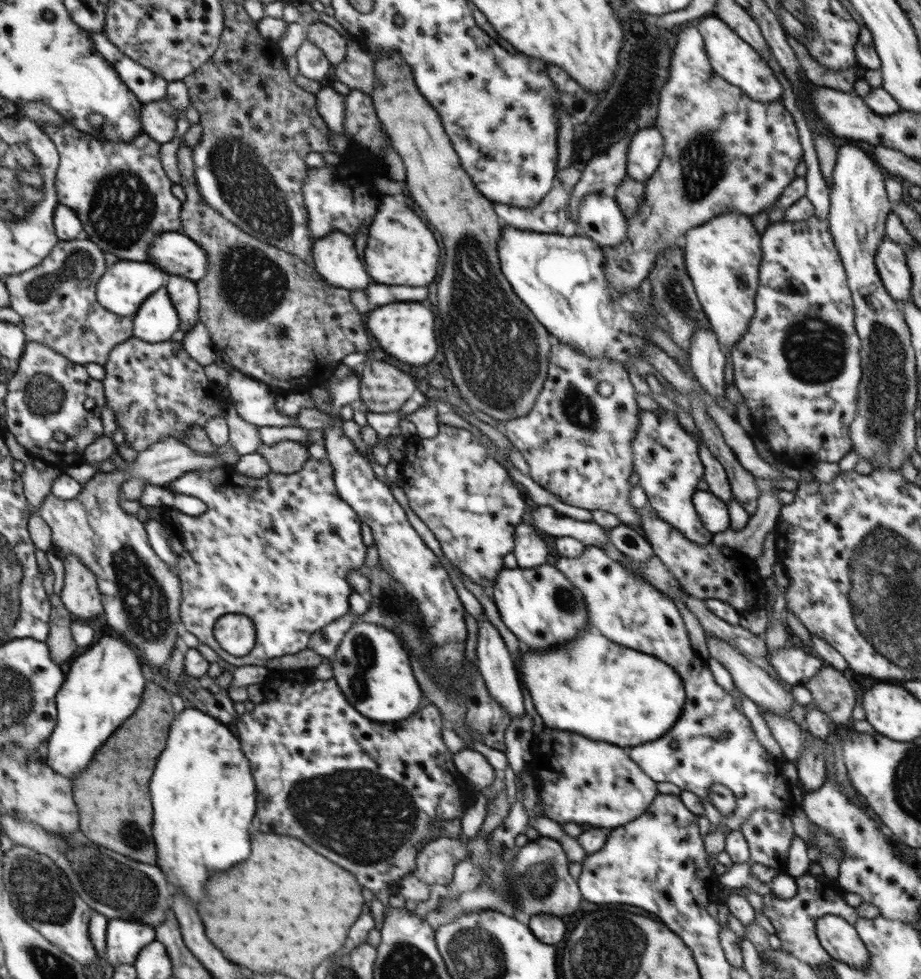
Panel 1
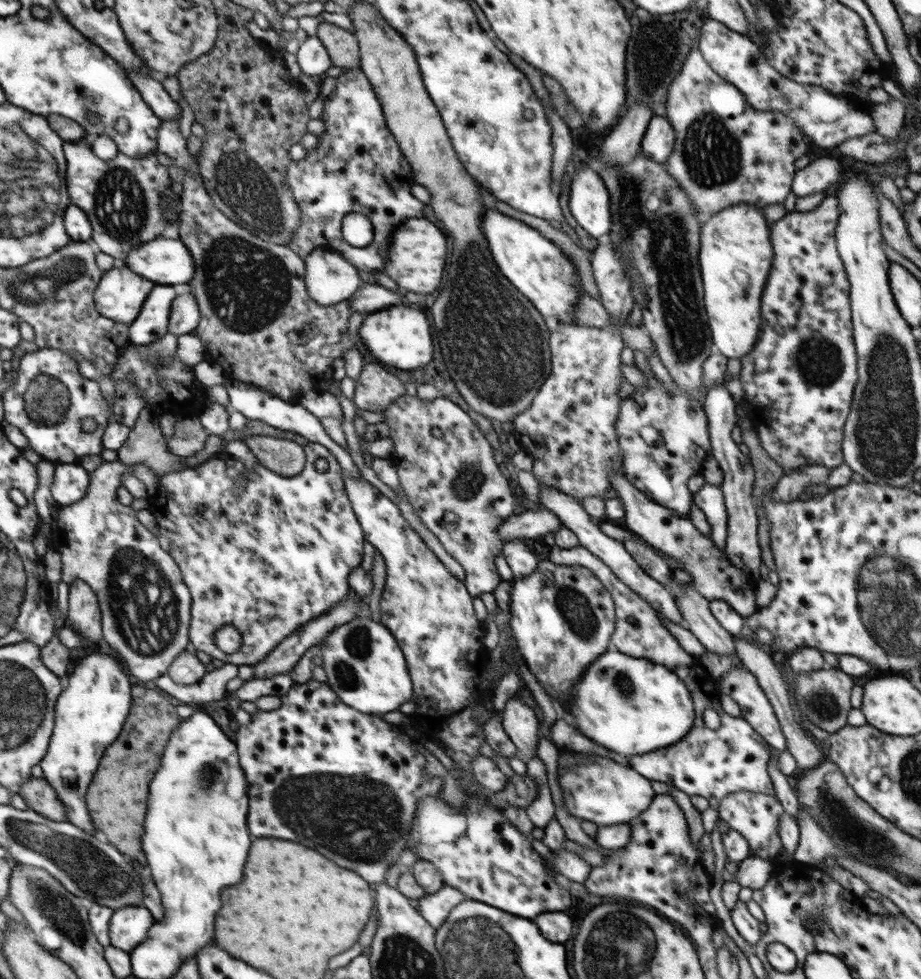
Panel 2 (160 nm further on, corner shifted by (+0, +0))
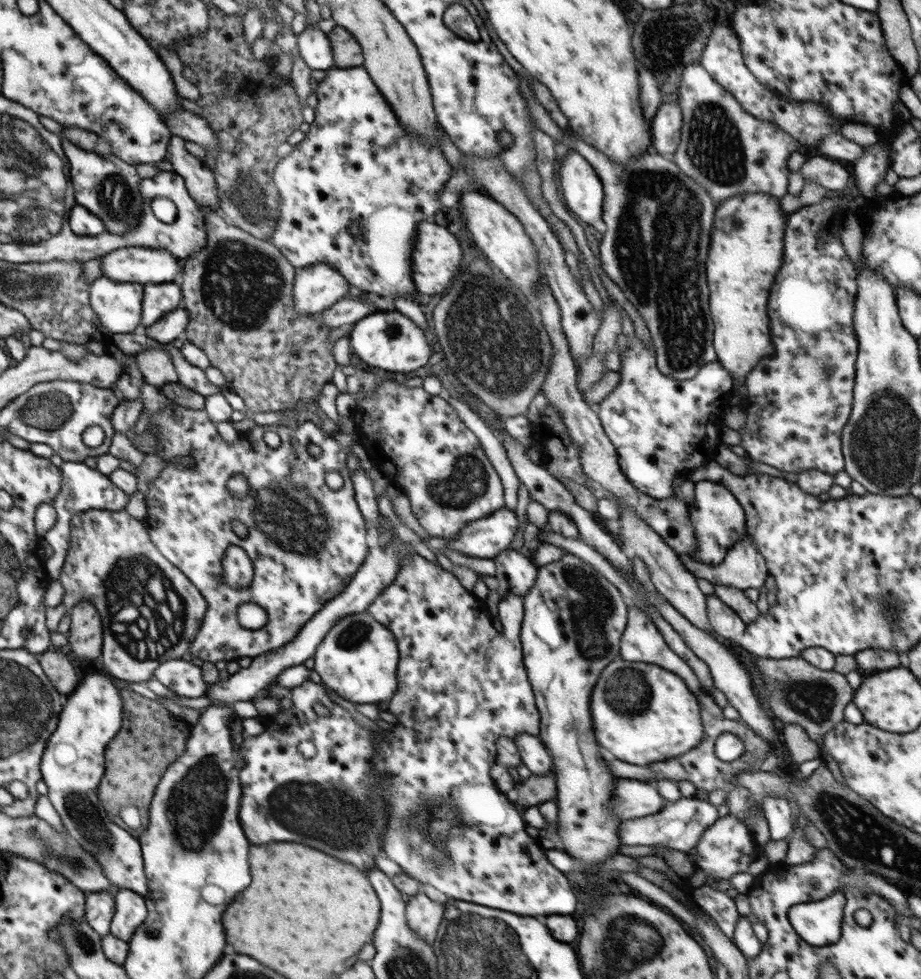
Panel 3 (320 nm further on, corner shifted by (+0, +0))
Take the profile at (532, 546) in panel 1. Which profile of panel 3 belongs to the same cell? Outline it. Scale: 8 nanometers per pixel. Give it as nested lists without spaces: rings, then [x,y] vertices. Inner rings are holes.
[[[508,548],[501,550],[494,558],[496,565],[495,577],[498,580],[497,591],[490,593],[487,608],[496,612],[496,606],[506,594],[517,594],[523,599],[527,592],[535,585],[537,579],[537,566],[526,551],[516,551]]]

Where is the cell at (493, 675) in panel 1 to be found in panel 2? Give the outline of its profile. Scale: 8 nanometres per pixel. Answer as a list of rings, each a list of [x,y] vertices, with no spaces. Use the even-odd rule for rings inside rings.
[[[515,694],[506,702],[500,716],[504,731],[508,734],[510,741],[516,745],[518,755],[526,757],[527,761],[535,759],[540,729],[540,722],[535,712]]]

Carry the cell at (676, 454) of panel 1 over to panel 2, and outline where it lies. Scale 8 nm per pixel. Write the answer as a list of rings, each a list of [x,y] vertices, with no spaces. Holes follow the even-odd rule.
[[[723,355],[710,356],[704,363],[702,384],[697,399],[691,399],[683,388],[676,384],[675,393],[667,393],[665,386],[650,371],[642,371],[646,386],[637,388],[635,395],[622,399],[616,422],[617,435],[623,458],[625,477],[643,494],[663,505],[677,515],[690,519],[693,494],[688,490],[688,479],[701,474],[703,464],[711,452],[708,421],[703,401],[708,390],[715,384],[725,385],[728,359]],[[644,426],[656,428],[662,435],[662,442],[650,446],[640,437]]]

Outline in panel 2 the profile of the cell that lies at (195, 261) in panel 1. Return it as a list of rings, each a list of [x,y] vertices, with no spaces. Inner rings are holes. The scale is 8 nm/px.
[[[174,233],[162,236],[164,238],[158,238],[158,240],[134,249],[130,252],[126,262],[119,263],[119,265],[129,266],[130,270],[141,273],[146,280],[153,281],[157,285],[174,285],[180,289],[185,288],[193,280],[197,268],[193,252]]]

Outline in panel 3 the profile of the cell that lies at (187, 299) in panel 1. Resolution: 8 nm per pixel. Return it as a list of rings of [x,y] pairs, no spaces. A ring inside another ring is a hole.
[[[180,306],[166,314],[162,320],[158,320],[152,326],[147,326],[145,328],[146,336],[151,342],[168,344],[174,342],[176,338],[179,338],[185,332],[188,323],[188,313]]]

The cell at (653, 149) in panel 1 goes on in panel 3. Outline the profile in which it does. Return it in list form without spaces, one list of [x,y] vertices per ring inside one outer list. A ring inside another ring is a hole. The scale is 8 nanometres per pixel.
[[[678,102],[661,103],[651,120],[651,144],[657,153],[671,158],[679,141],[683,116]]]

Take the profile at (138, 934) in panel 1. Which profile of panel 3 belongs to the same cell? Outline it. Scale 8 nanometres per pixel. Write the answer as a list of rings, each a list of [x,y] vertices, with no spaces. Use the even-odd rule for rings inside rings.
[[[128,889],[118,890],[114,897],[116,900],[116,911],[113,916],[110,933],[128,943],[134,931],[149,916],[147,903],[145,897]]]

